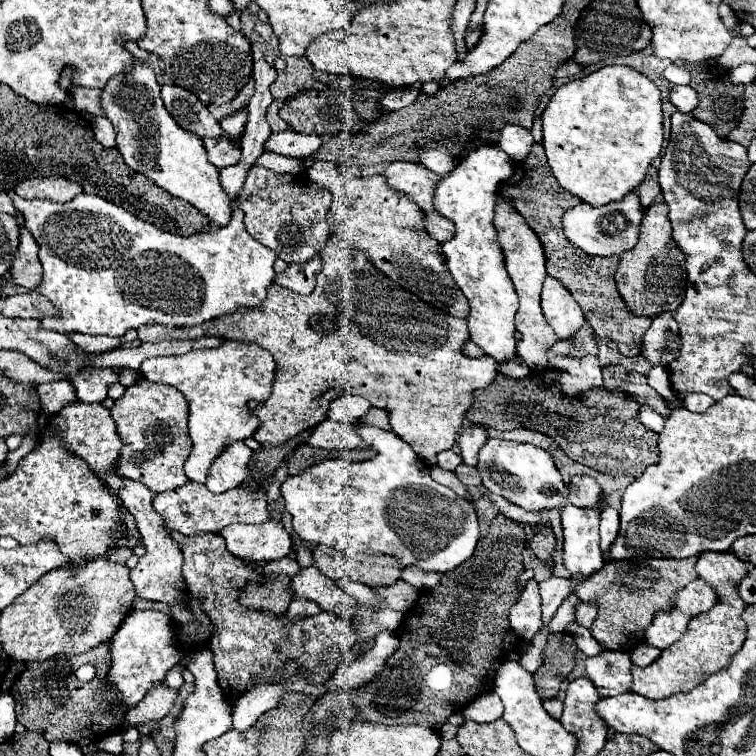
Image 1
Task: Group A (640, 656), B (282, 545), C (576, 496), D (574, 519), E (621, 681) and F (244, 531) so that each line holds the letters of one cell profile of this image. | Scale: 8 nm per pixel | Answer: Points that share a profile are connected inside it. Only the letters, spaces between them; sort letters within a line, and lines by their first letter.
A
B F
C
D
E

